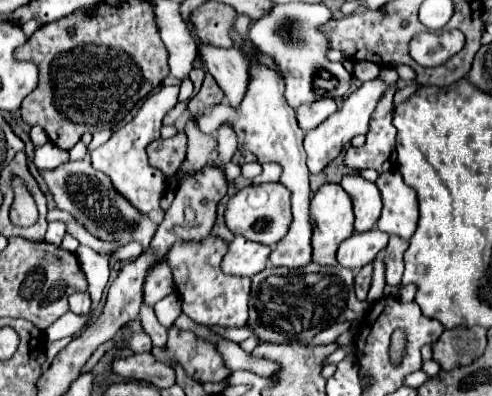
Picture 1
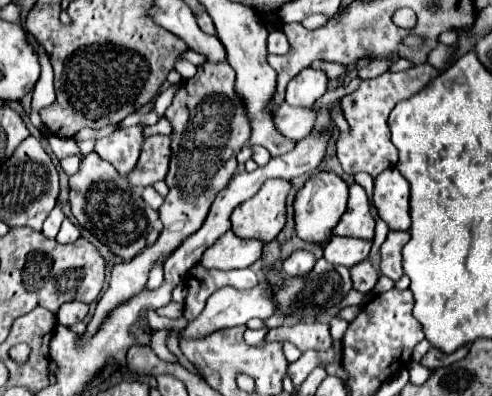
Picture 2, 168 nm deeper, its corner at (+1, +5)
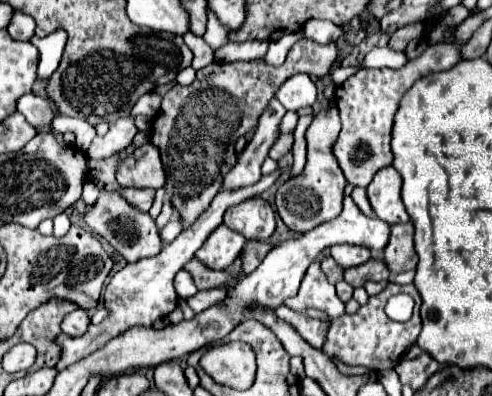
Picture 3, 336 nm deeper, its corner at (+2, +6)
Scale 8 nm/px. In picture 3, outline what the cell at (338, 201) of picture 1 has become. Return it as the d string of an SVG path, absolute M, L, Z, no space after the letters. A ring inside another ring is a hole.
M332 103L328 109L316 113L310 127L306 129L308 161L306 161L304 171L298 177L288 179L276 191L276 211L282 217L282 221L286 223L286 227L292 231L298 231L298 233L312 231L314 227L322 225L324 221L336 219L342 211L346 179L344 179L342 171L338 169L334 155L330 153L330 145L334 145L338 133L340 133L338 107Z

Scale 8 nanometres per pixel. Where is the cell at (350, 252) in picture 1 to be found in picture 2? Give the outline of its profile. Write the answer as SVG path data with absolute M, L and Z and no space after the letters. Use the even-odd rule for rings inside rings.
M335 236L331 242L323 248L323 256L331 264L341 264L341 266L355 266L357 262L365 260L369 250L371 250L371 240L363 238L347 238L347 236Z

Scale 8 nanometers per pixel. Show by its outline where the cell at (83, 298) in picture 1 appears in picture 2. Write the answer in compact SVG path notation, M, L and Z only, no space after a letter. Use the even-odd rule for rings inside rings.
M73 300L73 302L65 302L59 312L57 312L57 318L63 326L71 326L75 322L81 322L85 316L87 316L87 310L89 310L89 304L85 302L79 302L79 300Z

